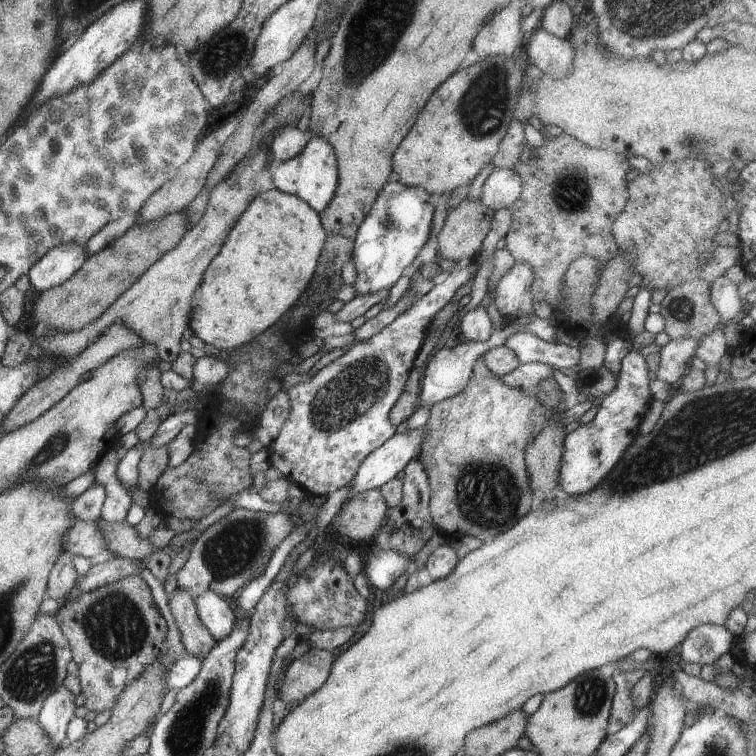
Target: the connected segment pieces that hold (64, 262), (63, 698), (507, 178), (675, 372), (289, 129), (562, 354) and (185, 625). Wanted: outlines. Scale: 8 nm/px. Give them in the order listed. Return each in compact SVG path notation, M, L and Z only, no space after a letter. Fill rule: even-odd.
M59 244L29 268L31 286L40 292L52 288L68 280L88 258L85 245Z
M65 685L57 686L48 695L37 716L44 730L51 736L53 748L64 746L68 723L75 716L75 697Z
M496 167L485 181L479 199L489 209L509 207L521 195L522 185L522 177L512 167Z
M680 337L670 340L662 350L657 379L675 386L678 378L690 369L691 360L700 340L696 337Z
M298 125L283 126L272 138L272 158L282 162L300 154L311 139L310 136L310 132L303 132Z
M515 332L503 340L522 363L541 362L554 368L571 367L580 362L580 348L549 343L532 333Z
M177 588L168 602L187 654L205 659L216 640L200 620L195 598L184 589Z

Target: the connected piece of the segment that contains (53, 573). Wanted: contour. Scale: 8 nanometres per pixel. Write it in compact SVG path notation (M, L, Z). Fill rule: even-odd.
M62 552L53 564L47 580L48 598L54 598L58 602L62 602L62 599L66 598L67 594L75 587L79 575L76 573L72 560L72 555Z

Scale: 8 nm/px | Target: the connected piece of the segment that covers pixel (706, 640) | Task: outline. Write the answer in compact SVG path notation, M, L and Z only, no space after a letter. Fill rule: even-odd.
M706 623L693 628L681 642L680 656L682 664L698 663L699 665L713 664L723 654L730 652L735 636L724 626Z

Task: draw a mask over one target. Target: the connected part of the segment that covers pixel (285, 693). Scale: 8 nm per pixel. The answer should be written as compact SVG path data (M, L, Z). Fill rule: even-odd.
M309 649L292 661L286 667L277 699L284 704L291 704L316 692L326 682L335 658L333 651Z

